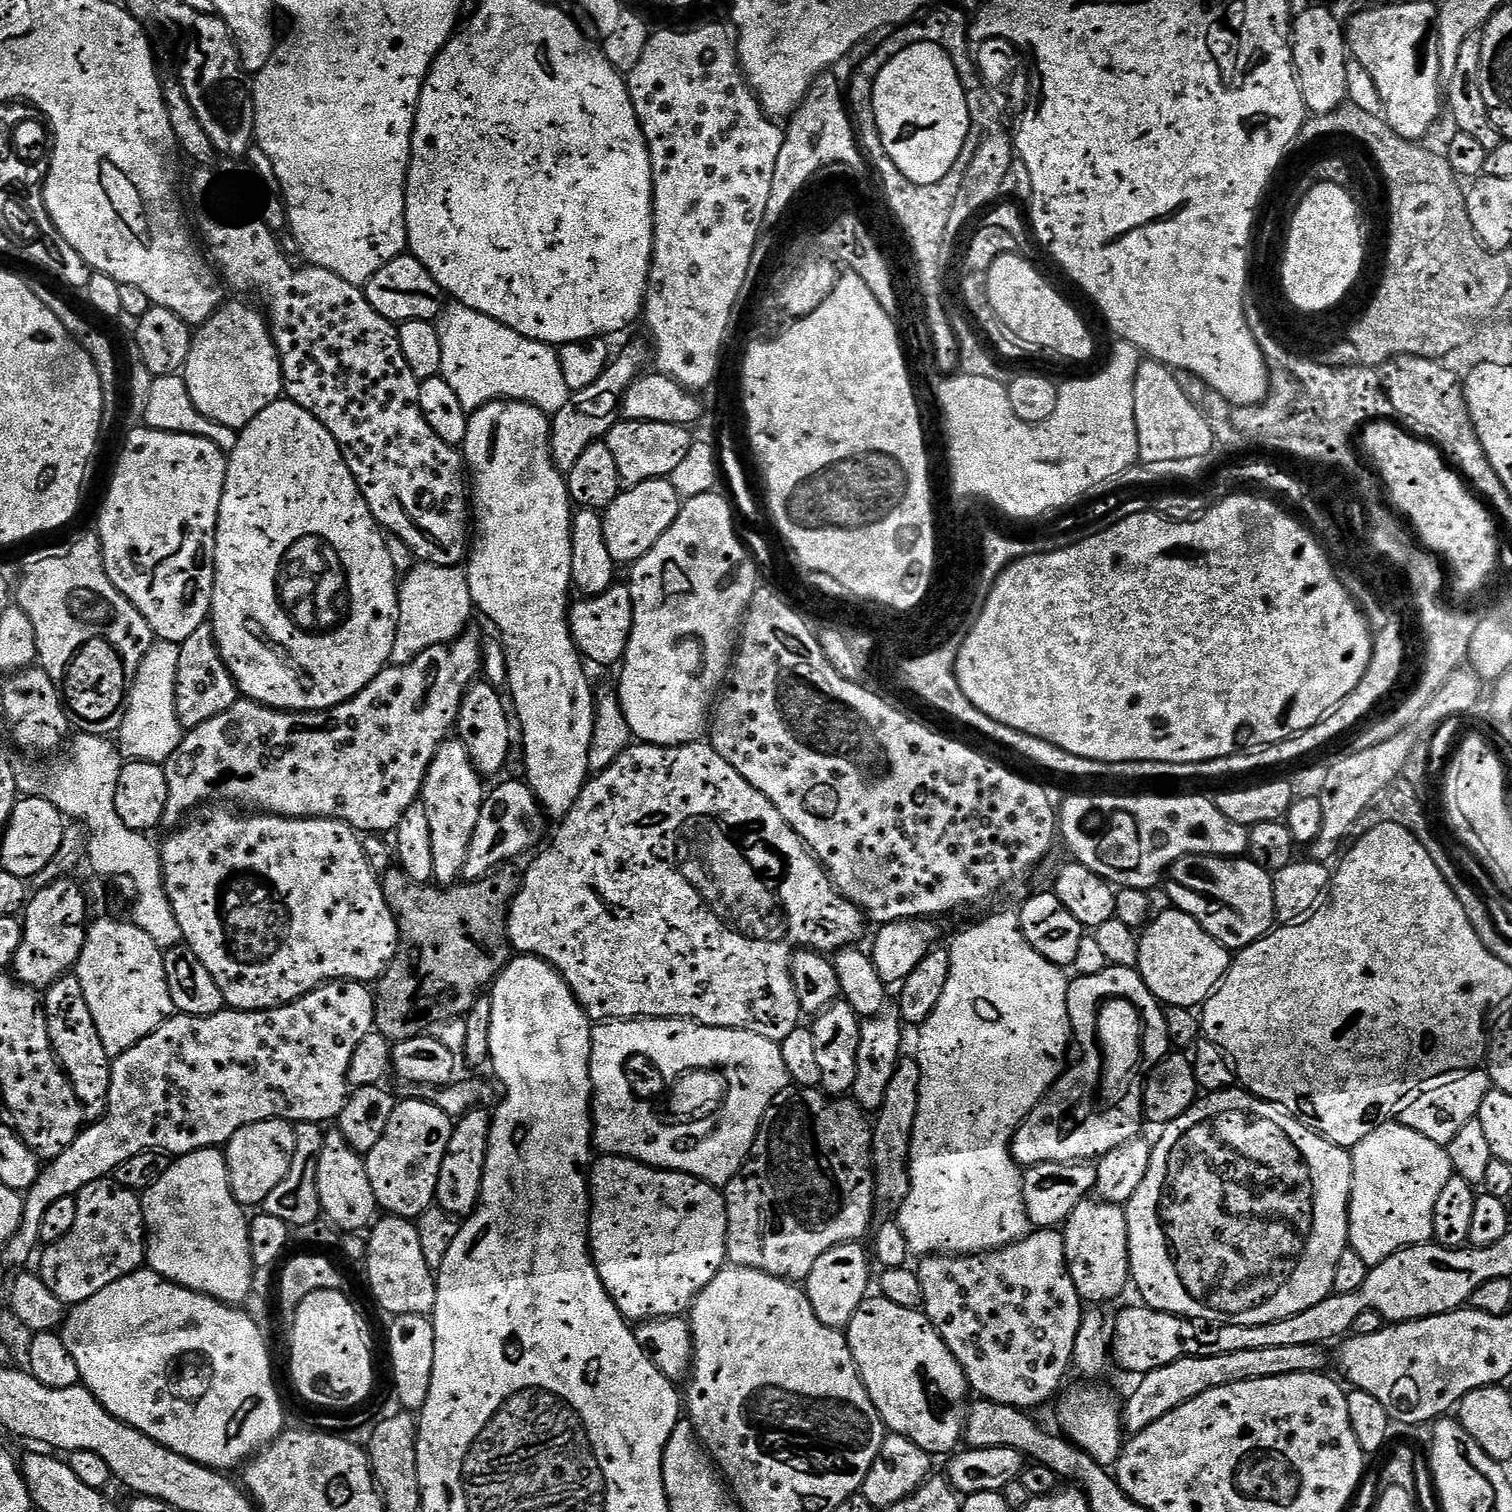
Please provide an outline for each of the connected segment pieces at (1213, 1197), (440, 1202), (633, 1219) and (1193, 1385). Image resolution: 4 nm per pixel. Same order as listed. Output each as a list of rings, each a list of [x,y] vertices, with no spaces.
[[[1229,1090],[1222,1092],[1209,1092],[1201,1095],[1196,1103],[1189,1108],[1186,1114],[1172,1121],[1163,1129],[1160,1141],[1155,1141],[1150,1158],[1150,1170],[1146,1170],[1146,1178],[1142,1178],[1142,1186],[1134,1190],[1134,1198],[1130,1198],[1126,1205],[1128,1214],[1128,1253],[1130,1254],[1130,1266],[1132,1267],[1131,1283],[1140,1291],[1140,1296],[1147,1307],[1156,1312],[1169,1312],[1175,1316],[1187,1316],[1190,1320],[1205,1320],[1211,1324],[1233,1324],[1234,1326],[1262,1326],[1266,1322],[1278,1322],[1290,1318],[1294,1314],[1302,1314],[1302,1310],[1310,1310],[1318,1306],[1328,1296],[1333,1295],[1334,1272],[1338,1270],[1338,1260],[1344,1252],[1349,1251],[1348,1243],[1348,1203],[1352,1193],[1352,1154],[1347,1148],[1339,1148],[1332,1144],[1325,1136],[1319,1136],[1314,1129],[1306,1127],[1301,1120],[1295,1120],[1286,1109],[1268,1100],[1259,1100],[1247,1090]]]
[[[473,1110],[455,1121],[450,1146],[442,1164],[436,1204],[455,1218],[467,1218],[480,1205],[484,1189],[484,1167],[488,1157],[488,1135],[492,1129],[492,1116],[484,1110]]]
[[[601,1155],[590,1169],[588,1243],[602,1286],[606,1286],[614,1306],[618,1306],[625,1320],[641,1322],[656,1317],[683,1317],[698,1294],[702,1294],[726,1267],[728,1219],[724,1193],[719,1187],[685,1172],[650,1168],[627,1156]]]
[[[1323,1345],[1278,1346],[1275,1349],[1238,1350],[1232,1354],[1211,1355],[1210,1358],[1187,1356],[1172,1362],[1168,1366],[1145,1373],[1140,1384],[1131,1394],[1122,1410],[1122,1424],[1129,1433],[1135,1434],[1146,1430],[1170,1411],[1184,1405],[1190,1399],[1198,1397],[1206,1390],[1234,1382],[1257,1380],[1258,1378],[1282,1377],[1286,1374],[1325,1371],[1328,1356]]]

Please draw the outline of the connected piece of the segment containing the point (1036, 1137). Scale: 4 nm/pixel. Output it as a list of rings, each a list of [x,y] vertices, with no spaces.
[[[1109,966],[1102,974],[1073,975],[1068,981],[1066,1010],[1072,1027],[1074,1044],[1080,1047],[1084,1057],[1077,1064],[1069,1063],[1064,1073],[1052,1085],[1036,1109],[1021,1122],[1012,1136],[1012,1157],[1021,1169],[1027,1170],[1039,1164],[1078,1164],[1096,1162],[1101,1156],[1110,1154],[1118,1146],[1137,1139],[1141,1135],[1140,1127],[1145,1127],[1143,1107],[1139,1103],[1128,1104],[1125,1108],[1104,1108],[1101,1112],[1092,1112],[1092,1088],[1097,1085],[1101,1071],[1101,1057],[1098,1049],[1098,1018],[1092,1012],[1101,1013],[1096,1006],[1104,1008],[1108,1002],[1104,996],[1117,1002],[1124,996],[1132,996],[1130,1003],[1139,1009],[1147,1027],[1163,1033],[1166,1029],[1164,1008],[1156,995],[1146,986],[1136,968]]]

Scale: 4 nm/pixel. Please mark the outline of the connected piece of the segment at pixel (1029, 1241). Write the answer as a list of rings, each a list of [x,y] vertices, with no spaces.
[[[1034,1230],[1029,1233],[1026,1239],[1018,1240],[1014,1244],[1007,1244],[1005,1248],[997,1248],[994,1252],[986,1252],[982,1256],[925,1256],[919,1261],[919,1264],[918,1271],[924,1295],[922,1311],[946,1342],[950,1354],[954,1354],[954,1358],[958,1358],[958,1362],[964,1368],[964,1373],[968,1379],[968,1387],[977,1397],[993,1400],[1006,1406],[1033,1410],[1032,1408],[1038,1407],[1039,1404],[1046,1403],[1052,1395],[1055,1397],[1065,1387],[1064,1375],[1067,1374],[1068,1368],[1070,1372],[1073,1367],[1072,1355],[1082,1319],[1082,1301],[1068,1273],[1063,1231]]]

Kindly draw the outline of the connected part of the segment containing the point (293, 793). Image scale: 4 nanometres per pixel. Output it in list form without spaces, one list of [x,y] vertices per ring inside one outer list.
[[[471,634],[459,636],[449,644],[432,646],[423,651],[418,658],[409,664],[397,664],[383,668],[372,681],[366,685],[354,698],[344,704],[328,708],[325,712],[280,712],[277,708],[267,708],[253,700],[243,698],[237,700],[230,710],[210,718],[210,722],[202,722],[202,726],[183,733],[178,750],[170,754],[168,761],[162,765],[168,783],[168,797],[164,811],[163,827],[175,830],[185,823],[186,817],[209,802],[227,802],[229,805],[241,804],[244,810],[259,810],[273,816],[290,816],[293,820],[344,820],[360,834],[392,834],[395,833],[398,822],[402,822],[402,814],[410,810],[410,806],[421,799],[424,790],[424,779],[428,767],[434,762],[438,750],[444,741],[453,735],[456,719],[462,706],[462,698],[471,684],[477,683],[482,672],[482,640]]]

